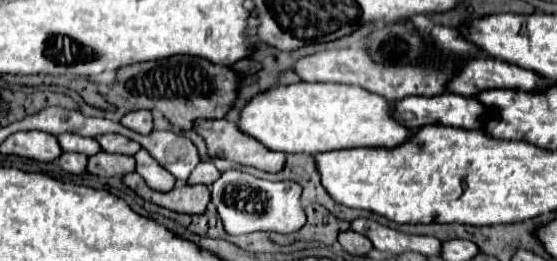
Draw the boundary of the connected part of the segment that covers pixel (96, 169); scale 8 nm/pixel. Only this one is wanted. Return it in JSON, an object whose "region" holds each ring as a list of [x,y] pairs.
{"region":[[[100,152],[88,158],[86,170],[96,176],[118,176],[122,178],[128,172],[134,172],[134,156],[124,154],[108,154]]]}

